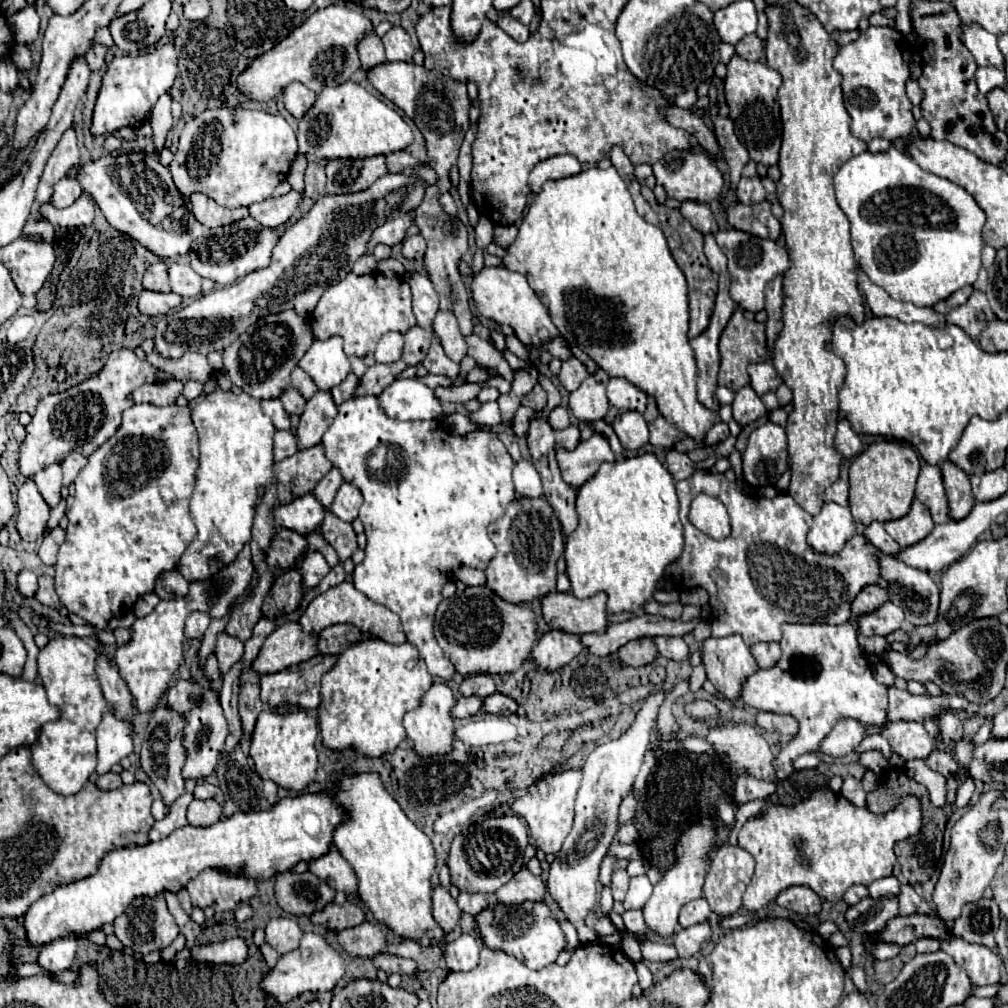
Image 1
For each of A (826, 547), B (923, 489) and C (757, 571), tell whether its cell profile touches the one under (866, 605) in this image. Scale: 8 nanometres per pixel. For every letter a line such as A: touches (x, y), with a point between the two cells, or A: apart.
A: apart
B: apart
C: touches (856, 596)

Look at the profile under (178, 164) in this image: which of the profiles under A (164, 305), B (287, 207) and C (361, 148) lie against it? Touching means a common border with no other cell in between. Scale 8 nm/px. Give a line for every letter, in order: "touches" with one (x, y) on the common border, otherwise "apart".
A: apart
B: touches (259, 201)
C: touches (297, 143)

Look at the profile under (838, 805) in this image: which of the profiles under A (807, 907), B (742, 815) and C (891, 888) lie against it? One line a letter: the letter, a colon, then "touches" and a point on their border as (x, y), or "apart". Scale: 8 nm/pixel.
A: touches (799, 885)
B: touches (742, 826)
C: touches (879, 879)

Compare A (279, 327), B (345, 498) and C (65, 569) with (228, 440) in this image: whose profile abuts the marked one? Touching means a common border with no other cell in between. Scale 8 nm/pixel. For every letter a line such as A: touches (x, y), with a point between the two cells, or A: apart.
A: touches (251, 396)
B: apart
C: touches (193, 487)

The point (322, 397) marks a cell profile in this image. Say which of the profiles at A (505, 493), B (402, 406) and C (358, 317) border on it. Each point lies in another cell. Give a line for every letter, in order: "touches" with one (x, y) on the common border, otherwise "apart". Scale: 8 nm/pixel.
A: touches (329, 425)
B: apart
C: apart

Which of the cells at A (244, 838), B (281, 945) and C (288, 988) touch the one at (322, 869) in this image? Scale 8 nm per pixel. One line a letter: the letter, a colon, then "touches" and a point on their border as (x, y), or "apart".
A: touches (321, 855)
B: apart
C: apart

